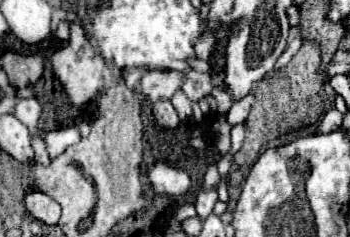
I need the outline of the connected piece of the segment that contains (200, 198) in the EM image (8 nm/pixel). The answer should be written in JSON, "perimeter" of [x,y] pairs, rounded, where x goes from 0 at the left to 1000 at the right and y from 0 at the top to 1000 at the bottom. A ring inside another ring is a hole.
{"perimeter":[[[603,789],[603,797],[580,797],[569,823],[563,823],[563,848],[557,848],[557,873],[563,873],[563,907],[574,932],[591,924],[591,907],[609,890],[609,865],[620,857],[620,797]]]}

